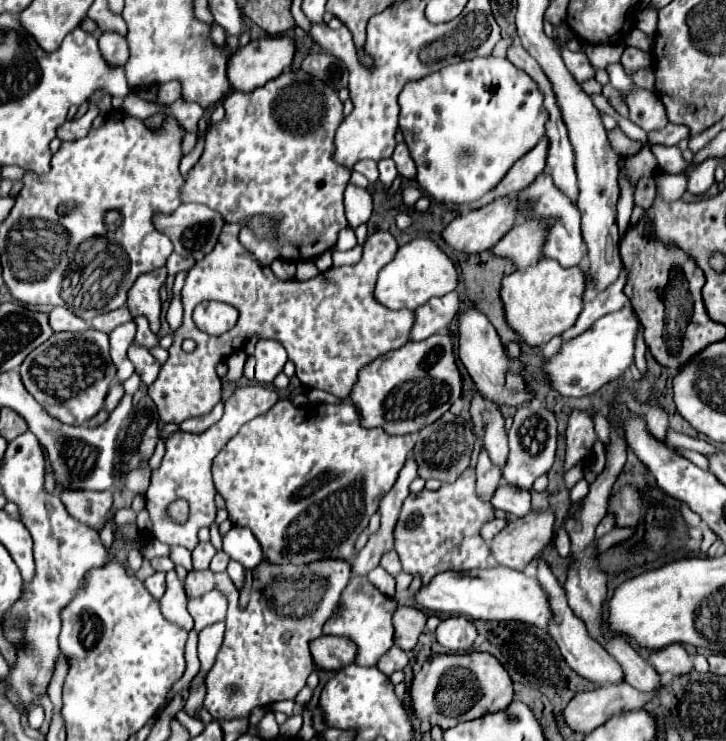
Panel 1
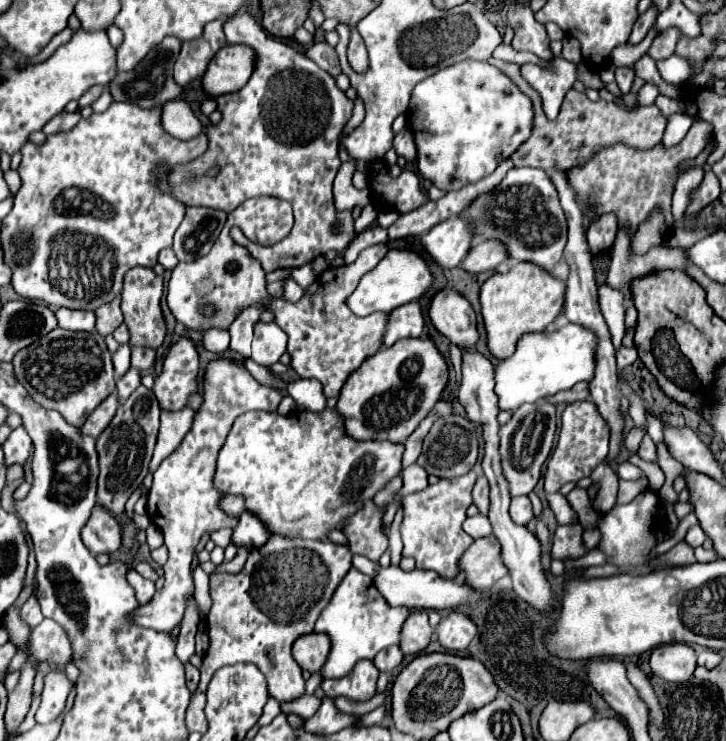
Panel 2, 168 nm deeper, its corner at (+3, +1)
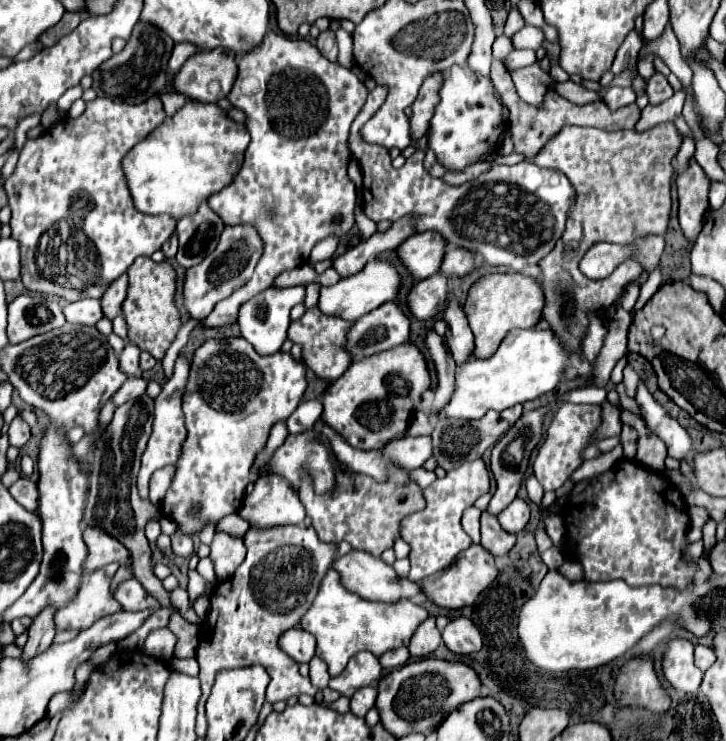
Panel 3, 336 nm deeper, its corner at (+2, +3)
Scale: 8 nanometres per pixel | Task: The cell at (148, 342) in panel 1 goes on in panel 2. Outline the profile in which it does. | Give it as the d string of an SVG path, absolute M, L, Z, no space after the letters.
M143 346L131 348L131 366L139 368L139 370L147 370L153 366L153 362L155 362L155 350L143 348Z

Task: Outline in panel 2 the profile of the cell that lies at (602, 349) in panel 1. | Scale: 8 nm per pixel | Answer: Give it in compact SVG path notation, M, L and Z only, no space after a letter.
M567 324L555 332L523 334L515 352L493 366L499 410L517 410L525 402L537 402L545 396L569 390L577 382L589 382L595 370L595 348L597 336L575 324Z

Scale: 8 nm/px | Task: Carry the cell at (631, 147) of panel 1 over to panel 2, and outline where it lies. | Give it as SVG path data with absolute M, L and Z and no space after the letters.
M491 58L489 64L503 70L503 74L509 76L515 82L515 86L533 102L533 112L535 112L533 130L531 130L531 136L513 152L515 166L533 166L533 168L543 168L547 172L569 170L569 166L575 166L575 162L583 162L591 158L589 156L591 150L597 150L599 146L611 146L611 142L627 142L627 146L635 146L641 150L657 146L661 142L667 118L661 114L661 110L655 104L627 110L617 104L609 104L605 100L591 102L583 92L577 92L571 88L565 94L559 116L555 120L547 120L535 92L531 92L531 86L527 86L527 82L523 82L523 78L519 76L517 64L509 64L495 58Z

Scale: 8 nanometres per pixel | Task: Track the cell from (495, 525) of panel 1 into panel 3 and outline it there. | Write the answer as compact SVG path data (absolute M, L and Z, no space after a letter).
M468 508L462 516L462 526L466 534L472 538L474 544L480 544L480 510L478 508Z

